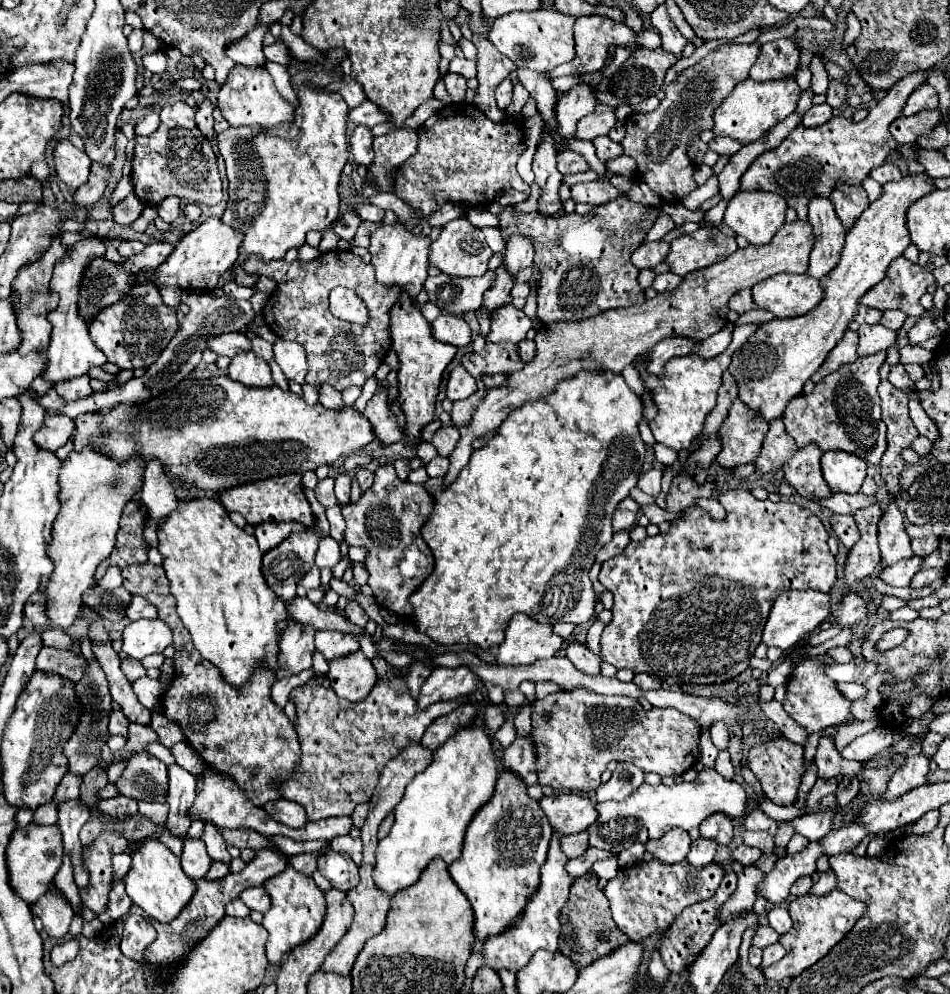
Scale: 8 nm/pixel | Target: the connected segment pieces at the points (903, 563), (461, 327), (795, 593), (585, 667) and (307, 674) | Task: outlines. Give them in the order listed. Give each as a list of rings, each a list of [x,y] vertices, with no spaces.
[[[913,555],[909,559],[901,559],[899,563],[883,569],[879,577],[885,583],[889,583],[891,587],[909,587],[909,583],[915,577],[915,573],[921,571],[921,565],[923,565],[923,557]]]
[[[443,313],[433,321],[431,329],[433,329],[433,337],[443,343],[455,347],[467,347],[471,343],[471,331],[469,325],[463,321],[463,317]]]
[[[793,589],[793,591],[785,591],[783,595],[779,595],[771,607],[769,619],[765,623],[763,629],[763,643],[765,645],[773,645],[779,649],[789,649],[791,645],[795,645],[805,633],[813,631],[819,623],[823,623],[827,619],[831,611],[831,595],[817,591],[817,589]]]
[[[571,641],[567,645],[567,659],[571,663],[575,663],[575,667],[585,675],[599,675],[601,673],[601,659],[577,641]]]
[[[307,669],[307,671],[301,671],[299,675],[291,675],[291,677],[285,677],[285,679],[277,679],[273,683],[273,687],[271,687],[271,699],[273,699],[273,703],[277,707],[285,707],[287,701],[289,701],[291,689],[295,689],[297,685],[303,685],[313,675],[315,675],[315,671],[313,669]]]

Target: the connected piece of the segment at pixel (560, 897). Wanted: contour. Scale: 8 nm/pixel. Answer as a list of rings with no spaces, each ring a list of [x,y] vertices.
[[[553,831],[547,861],[541,867],[541,881],[539,881],[537,891],[529,897],[523,913],[513,921],[513,925],[507,931],[487,939],[483,943],[483,953],[473,953],[471,955],[471,959],[467,961],[467,977],[473,977],[481,967],[491,967],[495,971],[507,969],[507,971],[517,973],[521,967],[525,967],[531,961],[535,951],[539,951],[539,949],[559,951],[559,935],[561,935],[559,917],[561,917],[563,905],[569,899],[569,889],[577,879],[577,877],[569,875],[569,871],[565,867],[569,857],[563,855],[563,851],[561,851],[561,839],[563,837],[565,837],[565,833]]]

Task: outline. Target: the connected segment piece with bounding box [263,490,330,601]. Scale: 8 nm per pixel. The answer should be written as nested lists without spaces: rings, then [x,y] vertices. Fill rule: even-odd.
[[[313,490],[305,491],[306,498],[312,508],[313,514],[318,519],[318,525],[315,529],[307,529],[301,533],[291,533],[279,547],[275,547],[275,551],[269,551],[263,555],[263,575],[269,583],[269,587],[273,591],[277,591],[277,595],[283,595],[285,601],[295,597],[295,587],[297,581],[315,565],[315,553],[319,547],[319,541],[329,535],[329,522],[326,517],[326,509],[317,501]]]

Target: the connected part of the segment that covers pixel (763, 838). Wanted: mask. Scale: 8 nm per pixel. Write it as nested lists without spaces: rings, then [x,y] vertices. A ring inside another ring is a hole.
[[[745,831],[743,833],[743,843],[761,849],[763,853],[771,853],[775,849],[773,845],[773,835],[769,831]]]

